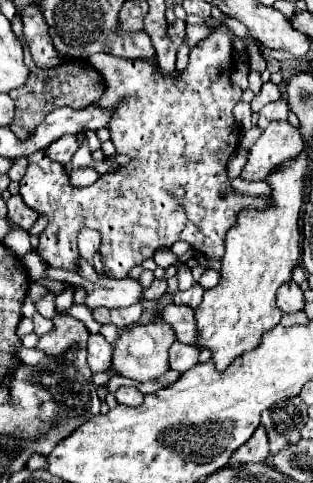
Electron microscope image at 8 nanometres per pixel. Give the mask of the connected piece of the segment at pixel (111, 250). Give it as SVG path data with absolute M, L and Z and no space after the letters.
M219 27L215 29L211 35L207 35L203 41L199 41L193 49L191 49L191 57L189 57L189 65L187 69L179 75L179 79L175 79L173 75L161 75L161 71L157 69L157 65L149 63L149 61L129 61L129 59L119 59L119 57L113 57L113 55L107 55L107 53L95 53L89 57L89 63L103 75L105 79L105 93L103 97L99 99L99 105L103 107L117 107L115 109L115 115L111 117L111 123L107 125L107 129L111 131L111 141L115 143L117 147L117 153L121 155L129 155L131 157L131 163L125 165L125 167L119 167L115 173L107 173L103 177L99 177L93 185L87 185L87 187L73 187L71 181L69 181L69 173L63 165L51 161L47 157L45 151L37 151L35 155L31 155L31 159L27 159L27 171L23 175L23 179L19 181L19 195L21 199L27 203L27 207L31 207L39 217L45 217L47 219L47 227L41 231L39 235L39 247L37 247L37 253L41 255L43 261L47 261L51 267L63 267L63 269L69 269L69 271L77 271L77 257L79 257L79 251L77 251L77 235L83 227L91 227L91 229L97 229L103 237L101 241L101 255L103 255L103 263L107 267L107 275L109 277L115 277L115 279L121 279L121 277L127 277L129 269L133 269L135 265L139 265L141 261L149 259L155 255L157 249L163 249L163 247L171 247L175 241L185 241L191 245L191 249L203 253L205 257L209 259L221 259L223 257L223 243L225 243L225 235L227 231L235 225L237 221L237 215L245 209L267 209L271 205L271 201L267 201L267 197L251 197L251 195L241 195L241 193L235 193L233 187L231 187L231 181L227 177L227 159L229 155L237 149L239 145L239 137L241 137L241 127L237 125L231 109L235 107L237 101L241 101L241 95L243 91L239 87L233 87L229 83L229 75L231 75L231 65L233 65L233 59L231 59L231 49L233 49L233 33L229 31L229 27Z

